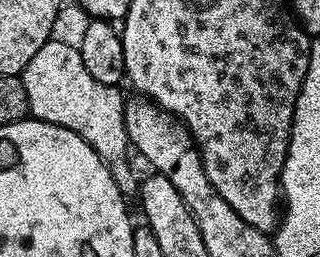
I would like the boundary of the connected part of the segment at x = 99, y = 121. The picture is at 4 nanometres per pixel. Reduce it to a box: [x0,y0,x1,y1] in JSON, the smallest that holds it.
[21,40,138,184]

